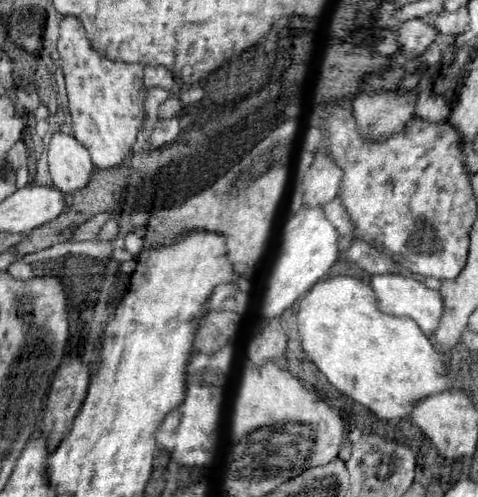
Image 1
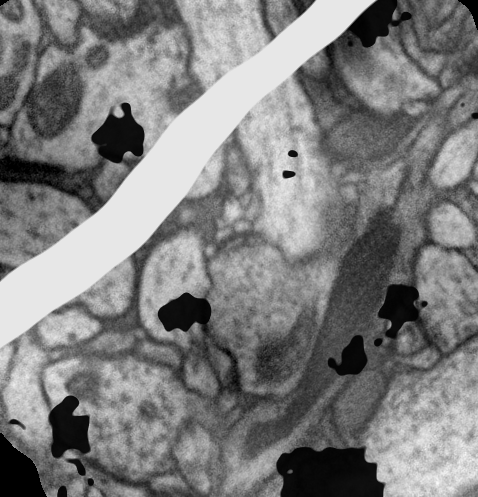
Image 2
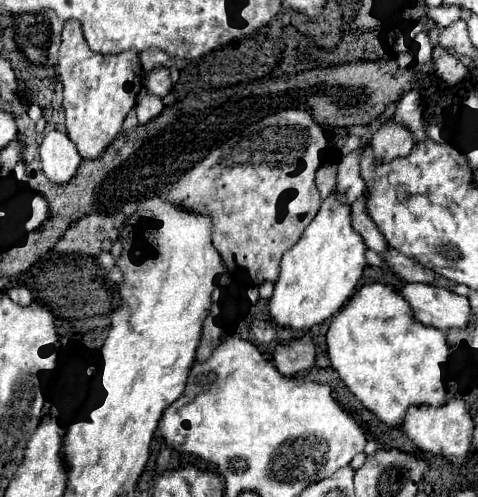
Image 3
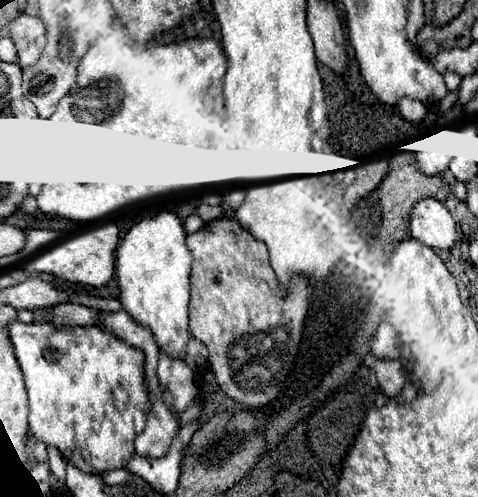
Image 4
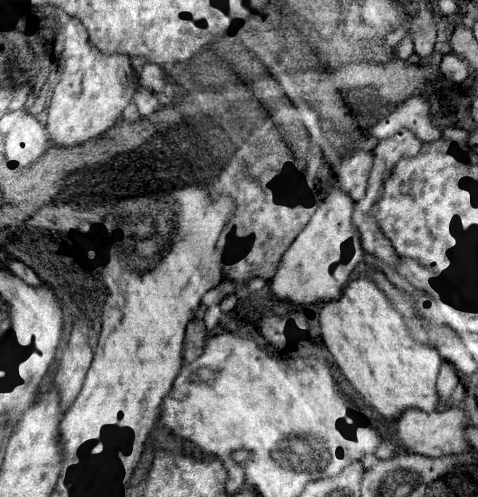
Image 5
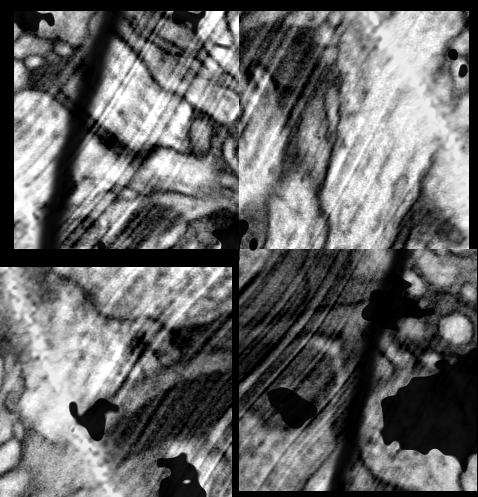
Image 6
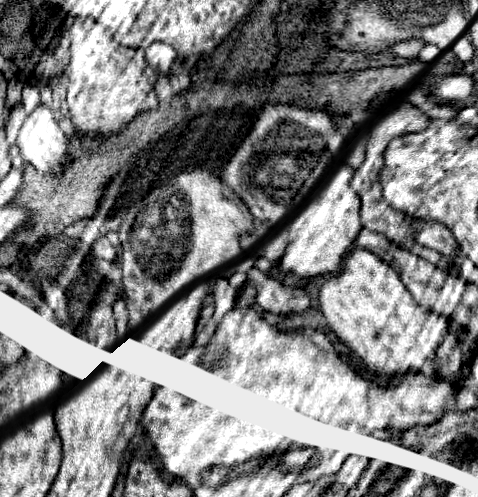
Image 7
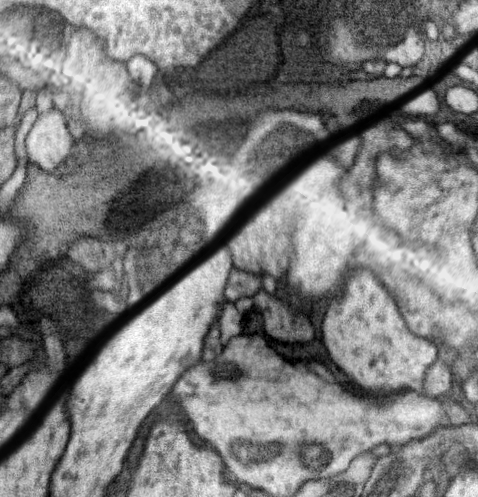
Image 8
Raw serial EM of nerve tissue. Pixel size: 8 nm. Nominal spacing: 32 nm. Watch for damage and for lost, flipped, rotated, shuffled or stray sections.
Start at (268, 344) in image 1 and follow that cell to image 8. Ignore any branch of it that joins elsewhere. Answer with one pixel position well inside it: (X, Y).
(281, 322)

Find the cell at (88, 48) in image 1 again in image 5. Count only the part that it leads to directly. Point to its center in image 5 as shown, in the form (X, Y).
(92, 89)

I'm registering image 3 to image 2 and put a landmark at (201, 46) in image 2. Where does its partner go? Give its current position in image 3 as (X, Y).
(152, 407)

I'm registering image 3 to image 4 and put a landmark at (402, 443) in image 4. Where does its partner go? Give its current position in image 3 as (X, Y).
(175, 24)

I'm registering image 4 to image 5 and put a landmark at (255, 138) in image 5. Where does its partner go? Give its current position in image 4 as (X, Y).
(288, 366)

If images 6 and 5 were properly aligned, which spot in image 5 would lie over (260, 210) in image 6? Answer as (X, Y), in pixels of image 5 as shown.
(0, 432)

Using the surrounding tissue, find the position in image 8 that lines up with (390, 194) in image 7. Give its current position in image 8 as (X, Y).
(382, 207)

